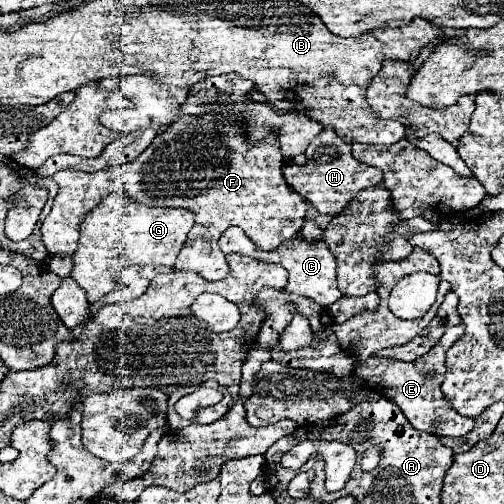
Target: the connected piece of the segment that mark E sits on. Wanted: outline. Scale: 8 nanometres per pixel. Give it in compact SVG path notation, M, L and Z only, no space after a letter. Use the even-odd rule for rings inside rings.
M458 324L450 330L446 330L446 334L438 340L438 344L430 352L426 352L422 358L416 358L412 362L370 358L368 362L358 366L356 374L370 390L382 394L384 398L390 398L404 412L404 416L408 418L408 422L416 430L430 432L430 434L436 434L436 436L452 436L452 438L466 436L474 428L474 420L452 410L452 406L446 404L446 400L442 398L442 390L440 390L440 386L444 382L444 374L446 374L446 364L444 364L446 350L462 334L464 334L464 326Z

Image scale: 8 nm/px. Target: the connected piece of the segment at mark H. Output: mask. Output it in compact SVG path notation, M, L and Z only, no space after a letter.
M326 126L310 144L308 144L308 158L306 164L296 166L282 166L282 176L286 178L286 182L300 194L304 196L318 212L322 214L342 214L348 208L348 202L364 188L370 186L378 186L382 182L382 170L378 170L376 166L366 166L358 160L354 160L352 150L350 150L350 142L346 142L344 138L340 138L334 128Z

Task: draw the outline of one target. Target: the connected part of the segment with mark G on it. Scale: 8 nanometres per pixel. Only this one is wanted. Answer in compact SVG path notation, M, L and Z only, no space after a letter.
M116 190L114 194L108 194L82 220L78 250L74 254L74 268L70 276L85 291L87 300L91 304L95 303L114 290L112 286L116 282L116 276L124 266L132 264L174 266L176 256L182 250L182 244L188 238L192 226L194 214L190 214L184 208L136 204L124 190Z

